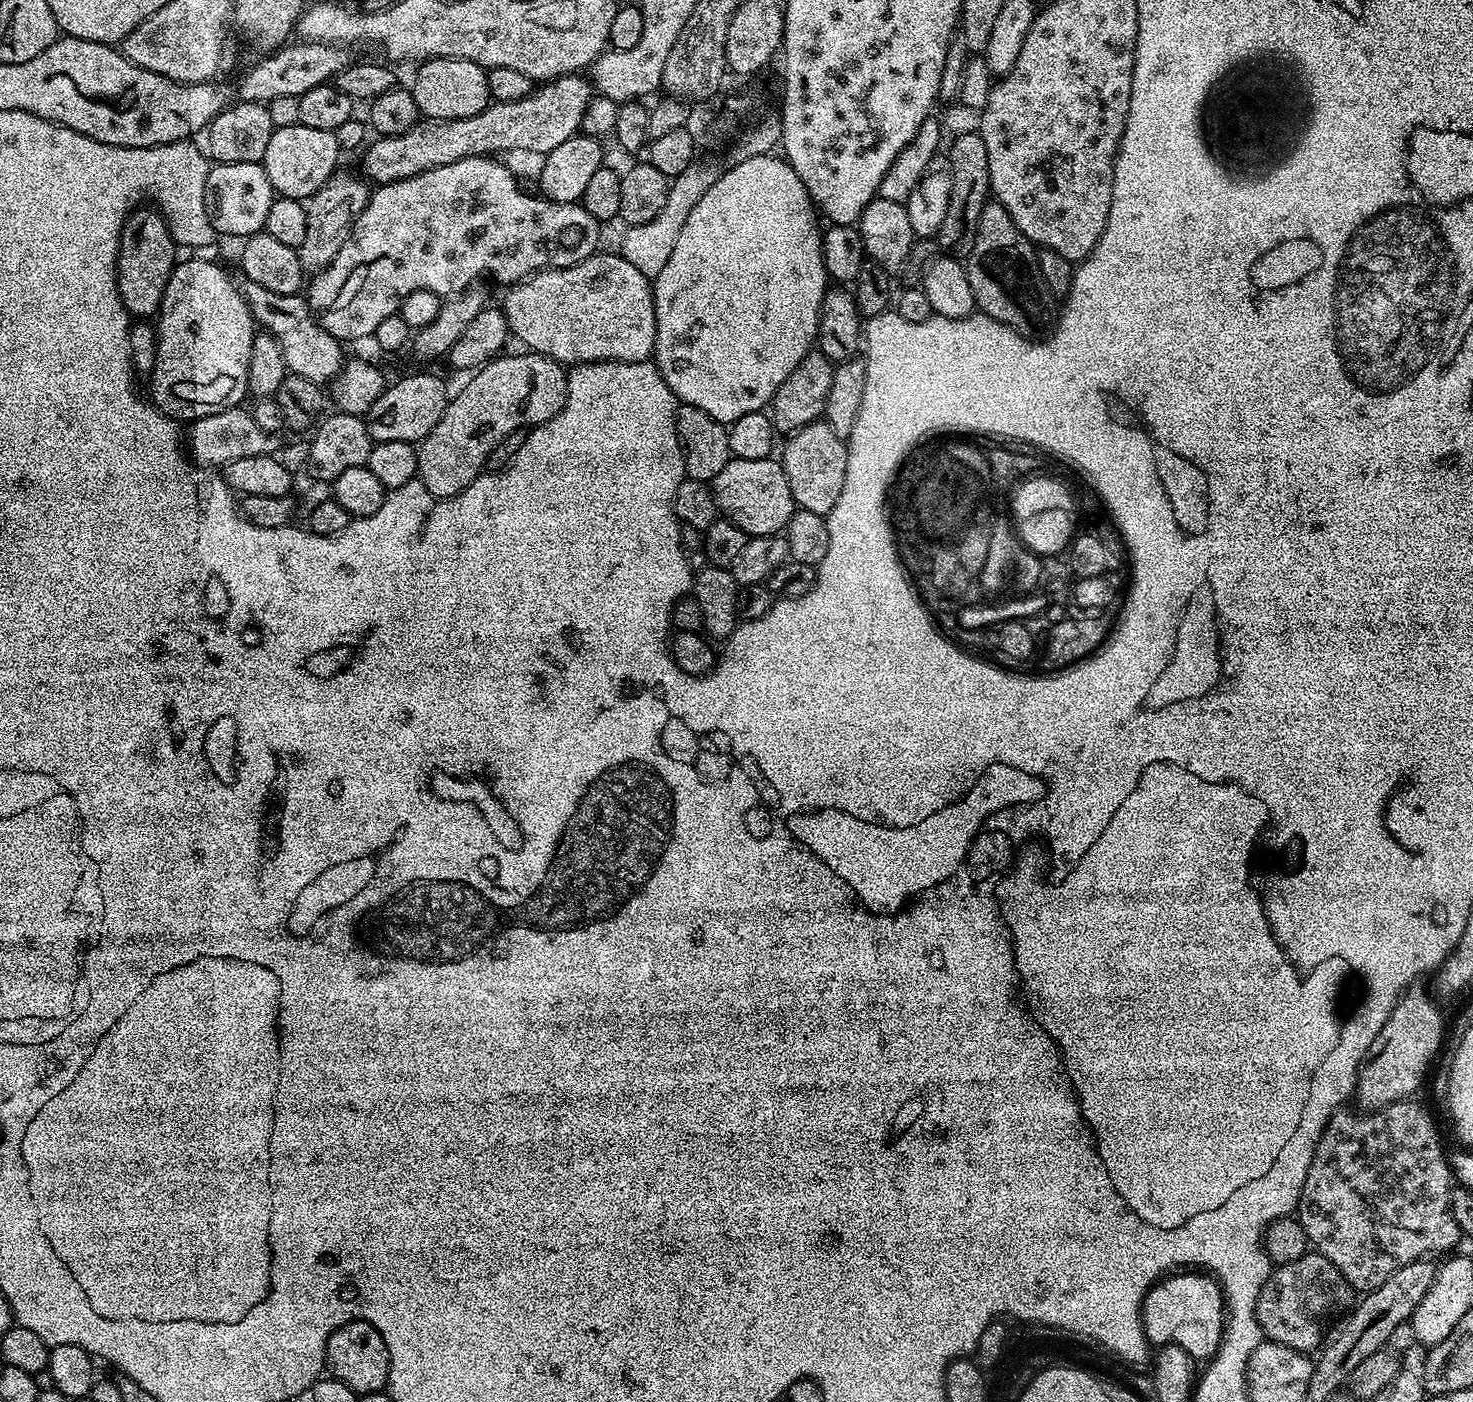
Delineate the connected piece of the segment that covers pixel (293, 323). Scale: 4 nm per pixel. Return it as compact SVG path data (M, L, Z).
M244 280L242 284L244 301L250 308L253 320L263 331L269 332L278 342L282 350L284 365L289 373L302 378L310 378L310 382L321 386L335 380L336 375L346 363L345 345L335 340L321 324L316 321L308 308L308 301L303 295L274 294L274 290L266 290L266 286L258 286L258 282Z

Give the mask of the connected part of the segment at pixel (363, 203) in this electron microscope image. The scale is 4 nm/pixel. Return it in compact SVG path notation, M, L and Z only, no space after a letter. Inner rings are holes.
M343 170L337 171L307 201L306 238L298 249L304 273L315 274L330 267L338 256L338 250L342 250L352 223L368 204L370 188L363 179L360 180L347 176Z

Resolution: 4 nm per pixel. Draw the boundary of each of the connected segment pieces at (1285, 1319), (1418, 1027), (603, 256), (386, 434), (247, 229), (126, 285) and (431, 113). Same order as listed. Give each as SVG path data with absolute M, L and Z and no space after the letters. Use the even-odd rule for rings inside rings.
M1309 1250L1302 1258L1279 1265L1269 1276L1258 1294L1256 1317L1267 1339L1312 1354L1325 1339L1324 1323L1331 1318L1332 1311L1336 1307L1347 1309L1353 1300L1354 1289L1338 1266L1334 1266L1334 1262L1320 1252Z
M1420 987L1409 988L1399 1002L1392 1005L1386 1026L1382 1026L1380 1037L1372 1043L1368 1055L1360 1064L1354 1096L1360 1099L1361 1109L1384 1108L1398 1100L1415 1097L1444 1040L1444 1016L1432 1001L1433 993Z
M597 251L594 256L587 256L580 264L575 264L569 268L546 268L542 272L533 272L526 280L511 285L502 301L502 307L506 314L509 333L521 340L523 347L530 352L537 352L540 356L548 356L551 360L565 366L600 366L605 362L615 362L620 366L636 366L653 355L656 351L656 315L654 314L654 298L652 297L652 280L642 274L642 270L630 266L626 258L617 254L615 251Z
M416 372L413 376L404 376L397 384L389 383L382 398L370 406L366 423L368 432L376 442L419 442L434 430L438 418L446 410L450 391L436 376L428 372Z
M230 162L213 163L206 178L206 214L221 237L240 236L247 238L264 231L266 214L274 199L272 183L266 178L263 163Z
M137 207L126 218L120 231L120 249L116 259L116 285L129 317L152 318L159 313L166 282L178 263L176 251L178 245L172 235L172 229L155 207Z
M437 56L419 65L416 77L410 83L410 91L421 117L430 120L457 120L474 118L490 103L488 95L488 73L469 60L449 56Z

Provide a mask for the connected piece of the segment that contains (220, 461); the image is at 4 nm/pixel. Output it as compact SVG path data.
M237 406L191 421L186 428L186 448L197 465L223 466L236 461L237 458L276 456L286 443L285 437L282 437L280 432L262 430L262 426L254 422L247 407Z

